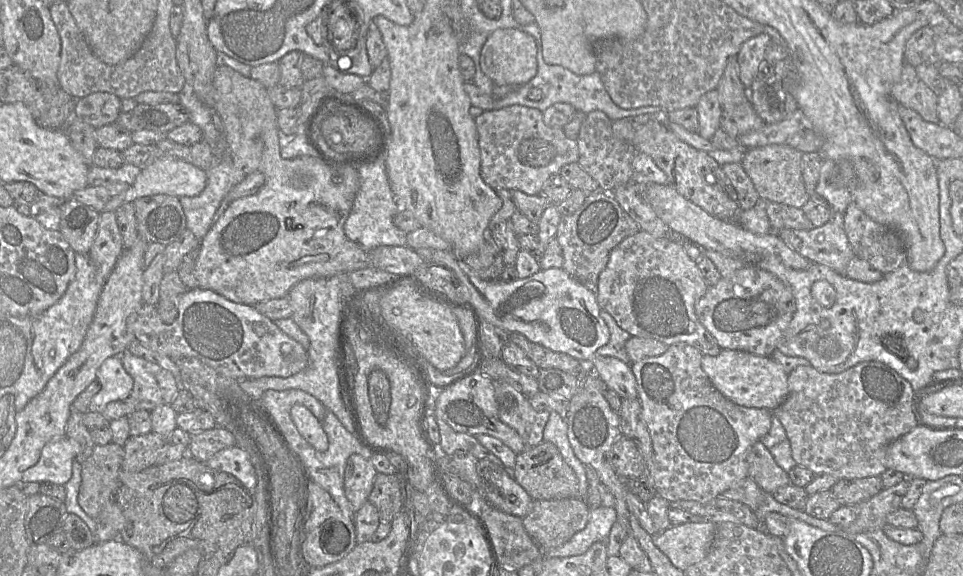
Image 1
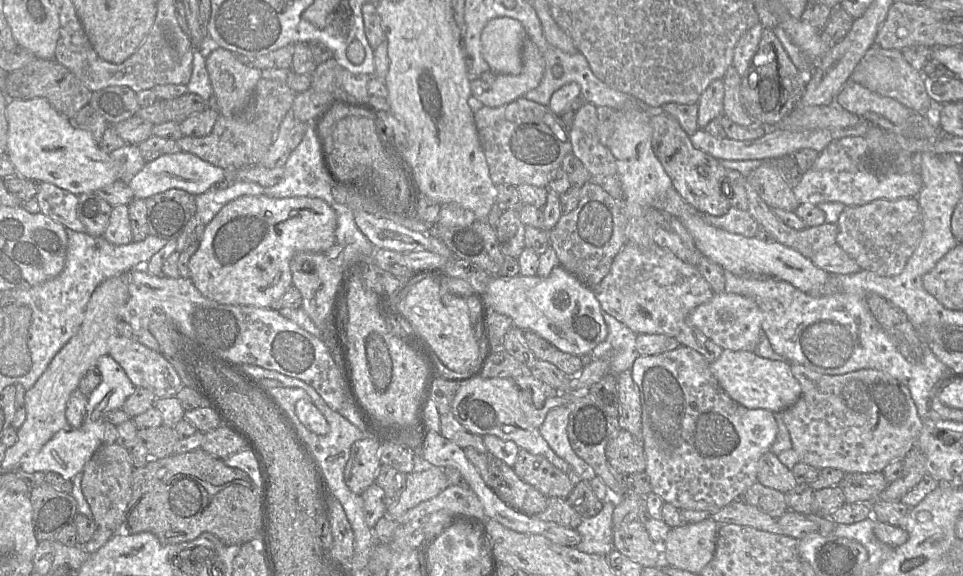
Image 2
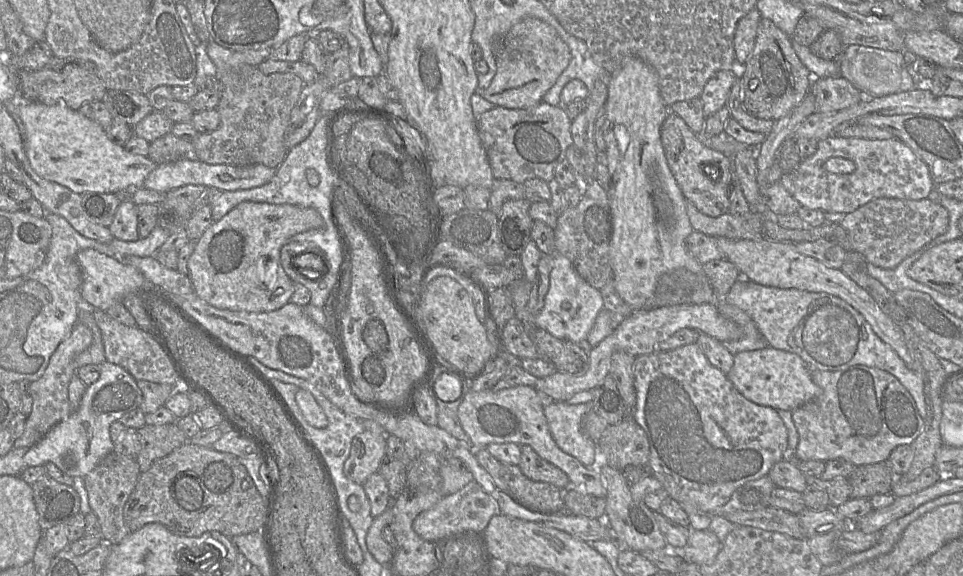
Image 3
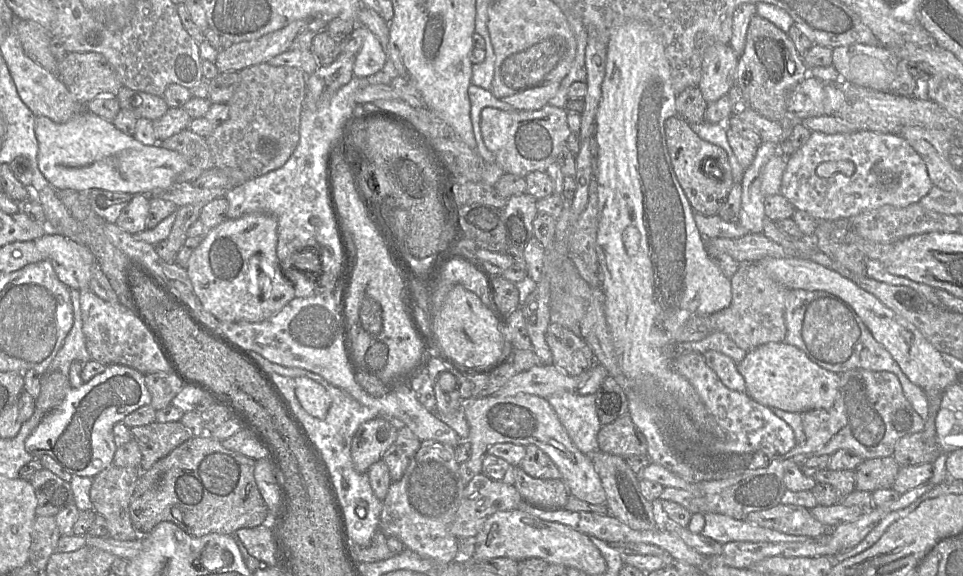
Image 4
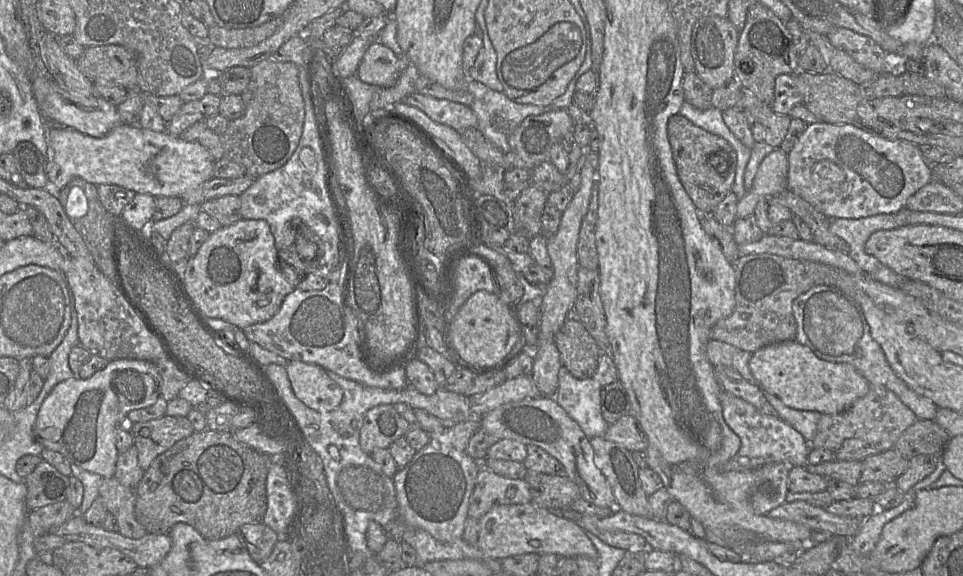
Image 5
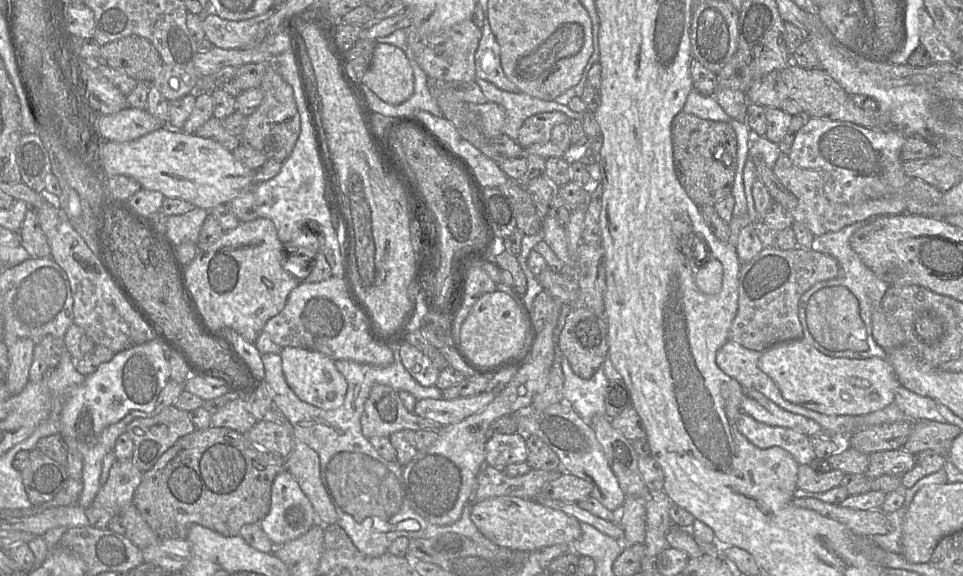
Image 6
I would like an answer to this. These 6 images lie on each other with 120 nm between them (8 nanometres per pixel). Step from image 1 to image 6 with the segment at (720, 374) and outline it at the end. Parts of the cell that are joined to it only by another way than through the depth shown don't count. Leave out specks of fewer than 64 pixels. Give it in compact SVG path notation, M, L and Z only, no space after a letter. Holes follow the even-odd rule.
M803 339L765 349L758 367L777 384L785 400L826 415L858 416L883 409L894 402L900 385L888 359L830 357Z

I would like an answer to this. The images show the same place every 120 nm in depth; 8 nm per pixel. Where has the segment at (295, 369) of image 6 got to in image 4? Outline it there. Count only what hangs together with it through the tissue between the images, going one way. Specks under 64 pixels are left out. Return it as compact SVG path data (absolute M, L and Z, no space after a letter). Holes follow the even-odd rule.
M296 377L295 395L304 410L313 417L324 419L330 407L330 396L325 388L308 377Z

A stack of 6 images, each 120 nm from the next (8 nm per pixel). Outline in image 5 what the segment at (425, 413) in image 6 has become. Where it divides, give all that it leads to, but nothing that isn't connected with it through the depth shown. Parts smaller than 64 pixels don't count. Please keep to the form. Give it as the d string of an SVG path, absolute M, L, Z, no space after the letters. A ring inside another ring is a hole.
M530 375L506 380L478 397L469 398L469 406L474 416L481 417L487 412L509 402L540 396Z

